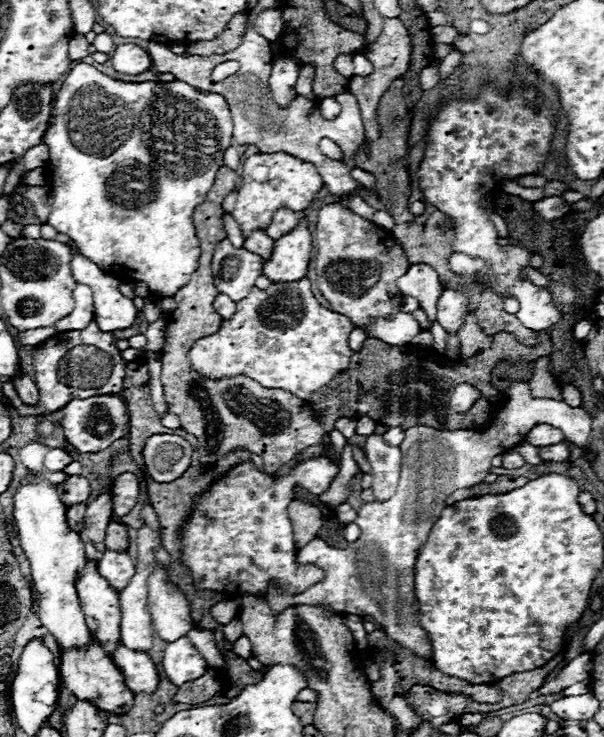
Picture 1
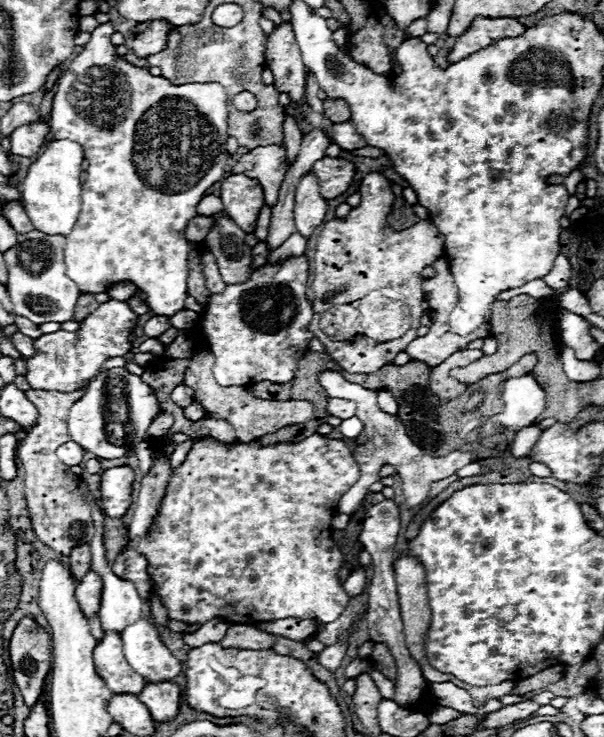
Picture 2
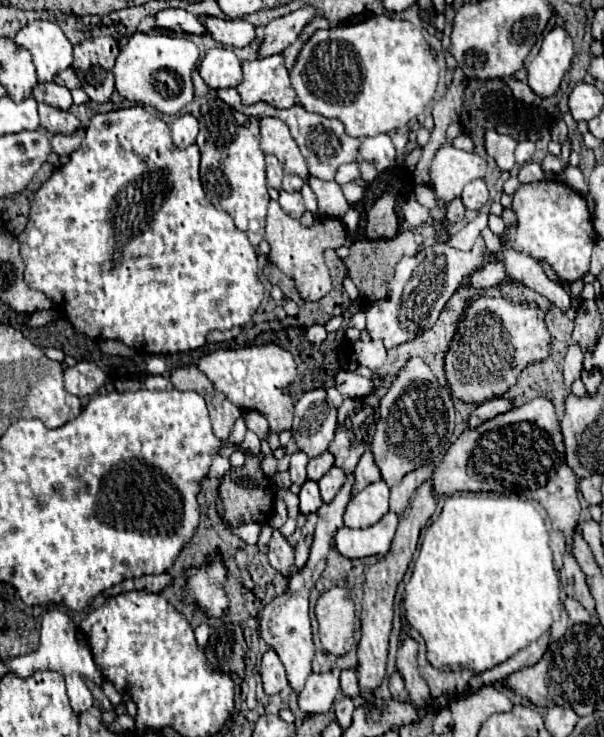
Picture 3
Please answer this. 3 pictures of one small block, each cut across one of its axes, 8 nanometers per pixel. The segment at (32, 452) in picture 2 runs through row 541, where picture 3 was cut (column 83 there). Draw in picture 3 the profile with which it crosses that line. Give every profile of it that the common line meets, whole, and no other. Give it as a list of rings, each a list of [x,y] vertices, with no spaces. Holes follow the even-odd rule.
[[[96,36],[74,46],[72,68],[78,72],[82,90],[90,100],[104,104],[114,92],[112,66],[118,56],[118,42],[112,36]]]

